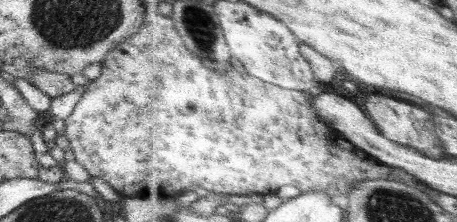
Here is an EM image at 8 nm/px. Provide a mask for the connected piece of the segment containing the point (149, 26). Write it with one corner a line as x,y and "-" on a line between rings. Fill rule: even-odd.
152,16
152,18
145,18
140,27
140,32
137,32
136,36
130,36
124,43
118,44
116,50
112,49
110,51
110,54
102,62
100,78
90,80
84,88
83,95
74,107
71,116
65,121
64,133
78,164
81,164
91,176
105,180
124,199
130,198
131,201
137,201
143,205
156,206
164,199
168,199
168,196
178,197
180,192
190,190
196,184
212,190
212,193
221,193
222,195
272,194
276,193
276,190
280,190
282,186
291,184
298,187
302,192
325,190
338,199
343,196
348,197
353,188
357,187
358,183
365,182
365,180
380,179
405,182
429,194
429,190
432,188
428,184
425,184
425,181
410,174
404,168
382,162
379,158
372,156
372,154
362,150
362,148
358,148
358,145
346,139
340,130
334,129
330,124
326,124
326,121
321,119
321,112
318,112
316,105
313,104
313,98
318,96
318,92
305,92
284,88
277,84
266,82
248,72
240,72
240,70
236,70
233,66
227,70
228,74
224,74
224,76
220,72
216,72
217,69
214,69
214,72
212,72
206,66
202,66
198,54
194,50
190,50
188,44
186,44
186,40
182,40
182,36
178,36
178,34
180,32
178,32
178,25
175,24
174,16
160,16
160,18

